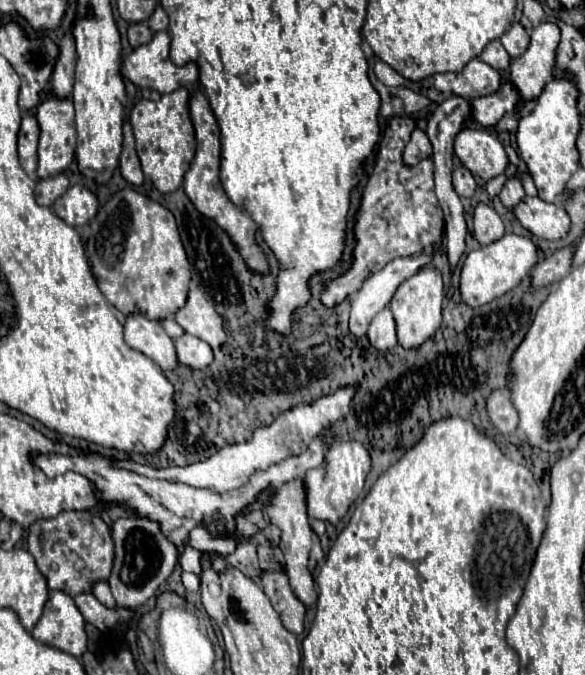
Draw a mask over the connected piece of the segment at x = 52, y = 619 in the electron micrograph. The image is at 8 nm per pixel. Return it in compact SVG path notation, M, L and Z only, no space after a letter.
M52 590L42 618L30 632L38 642L80 658L86 650L84 616L78 612L70 594Z

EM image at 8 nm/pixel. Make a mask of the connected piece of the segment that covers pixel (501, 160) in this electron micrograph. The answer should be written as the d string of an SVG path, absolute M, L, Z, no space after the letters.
M466 128L456 136L454 152L462 164L484 182L506 172L508 156L500 140L480 128Z

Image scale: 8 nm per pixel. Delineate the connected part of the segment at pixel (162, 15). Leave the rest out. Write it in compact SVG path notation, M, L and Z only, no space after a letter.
M156 6L154 14L152 14L152 16L150 16L150 20L148 20L148 26L150 26L150 30L152 30L152 32L168 30L168 16L166 16L166 12L164 12L164 8L162 8L162 6Z

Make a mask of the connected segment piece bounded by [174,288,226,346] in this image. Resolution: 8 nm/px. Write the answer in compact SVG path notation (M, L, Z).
M198 288L188 292L188 300L174 314L174 320L184 328L184 332L198 336L210 346L220 346L226 340L220 314L208 304Z

